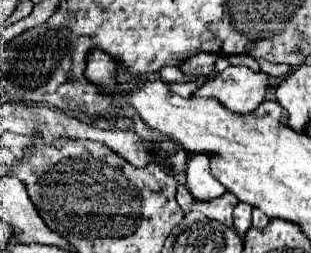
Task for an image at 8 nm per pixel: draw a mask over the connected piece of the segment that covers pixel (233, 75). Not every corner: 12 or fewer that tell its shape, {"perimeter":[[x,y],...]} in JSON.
{"perimeter":[[230,65],[194,95],[248,113],[264,101],[270,75]]}

